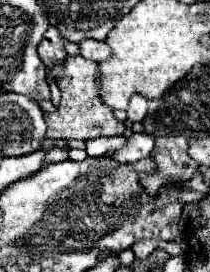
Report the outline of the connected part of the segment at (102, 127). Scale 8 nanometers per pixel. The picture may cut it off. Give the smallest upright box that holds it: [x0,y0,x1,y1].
[42,56,126,150]

